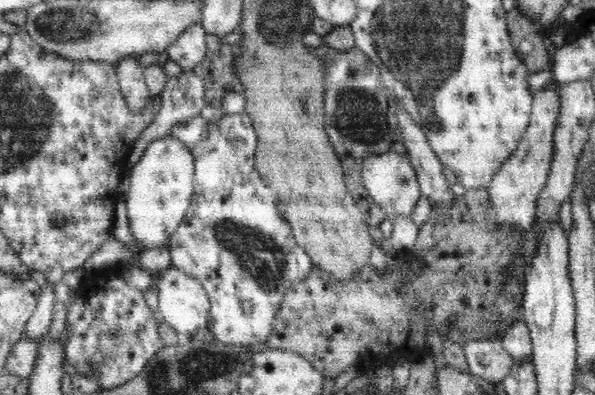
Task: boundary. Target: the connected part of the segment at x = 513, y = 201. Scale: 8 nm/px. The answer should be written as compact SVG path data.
M553 85L532 94L531 122L526 133L519 141L516 150L504 160L504 164L492 176L488 189L488 199L496 211L496 223L505 227L522 227L528 229L532 226L536 214L536 200L542 188L548 182L548 172L552 164L554 152L554 132L559 124L560 93Z

